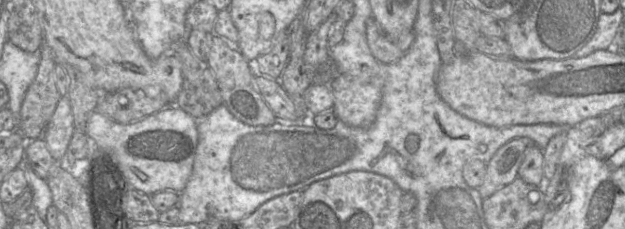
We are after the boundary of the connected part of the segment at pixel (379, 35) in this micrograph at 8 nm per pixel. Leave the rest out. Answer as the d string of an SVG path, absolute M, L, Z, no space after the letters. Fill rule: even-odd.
M371 16L366 21L367 44L372 55L381 63L390 64L398 61L414 41L413 31L398 38L388 37Z

